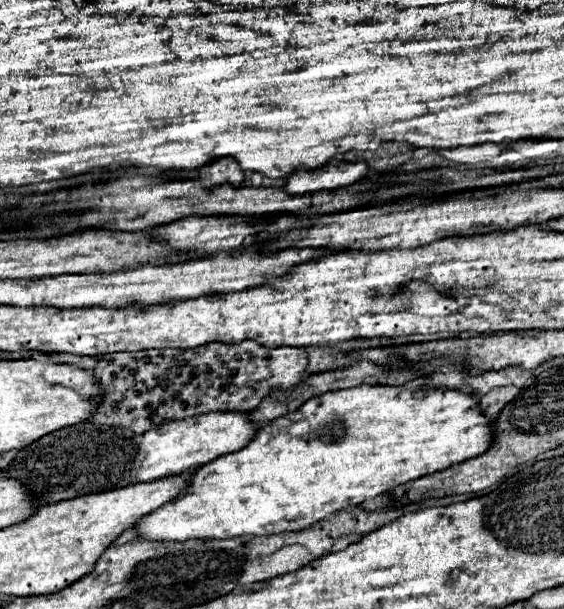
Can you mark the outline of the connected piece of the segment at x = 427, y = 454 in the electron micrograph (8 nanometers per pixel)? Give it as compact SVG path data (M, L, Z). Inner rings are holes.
M360 385L324 393L322 397L306 401L298 411L260 427L240 451L198 467L190 475L184 491L160 509L144 515L134 525L134 531L138 539L152 541L234 539L302 531L348 505L358 505L370 497L388 493L398 485L472 459L484 453L490 441L490 421L480 413L478 401L462 391L430 389L422 399L416 399L414 393L404 387ZM290 429L302 429L302 435L292 435Z

